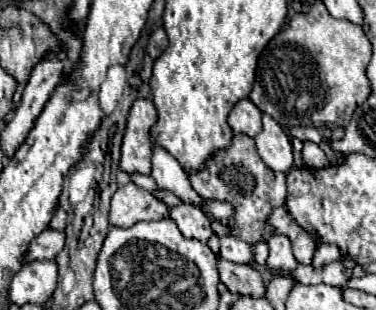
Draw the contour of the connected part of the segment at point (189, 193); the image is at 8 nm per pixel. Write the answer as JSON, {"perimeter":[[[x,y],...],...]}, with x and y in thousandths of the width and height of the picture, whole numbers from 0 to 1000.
{"perimeter":[[[418,471],[407,484],[407,510],[402,510],[402,574],[412,574],[412,587],[428,606],[455,613],[460,626],[471,626],[487,652],[508,652],[519,665],[529,665],[540,645],[519,626],[519,613],[503,600],[503,574],[487,548],[487,535],[471,523],[471,510],[460,497],[449,497],[439,477]]]}

